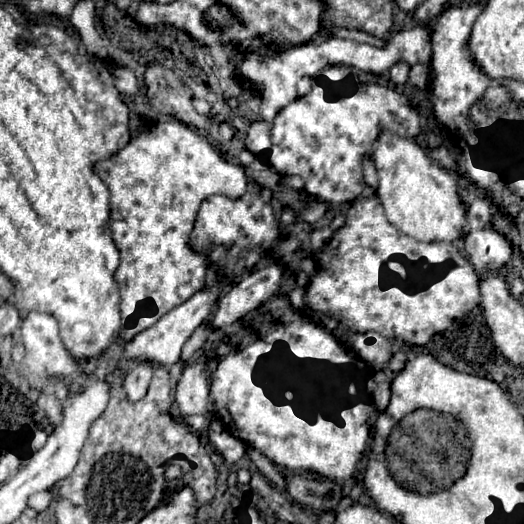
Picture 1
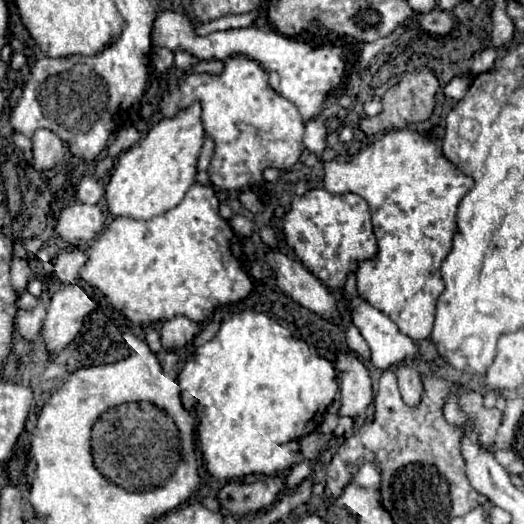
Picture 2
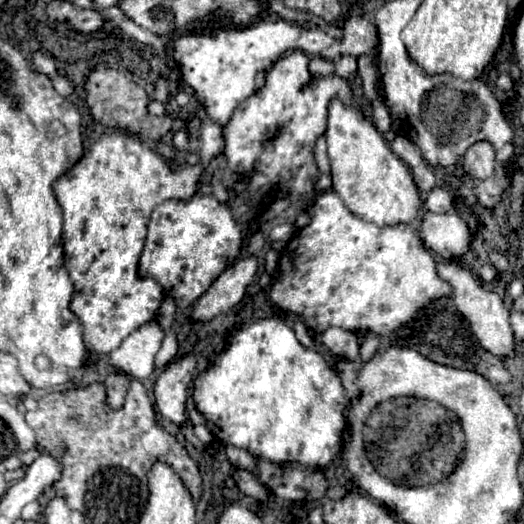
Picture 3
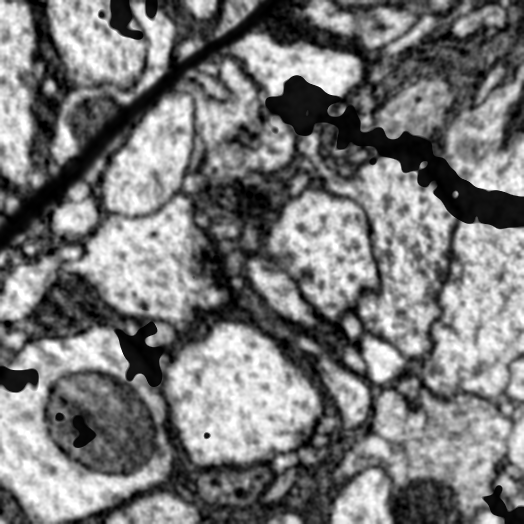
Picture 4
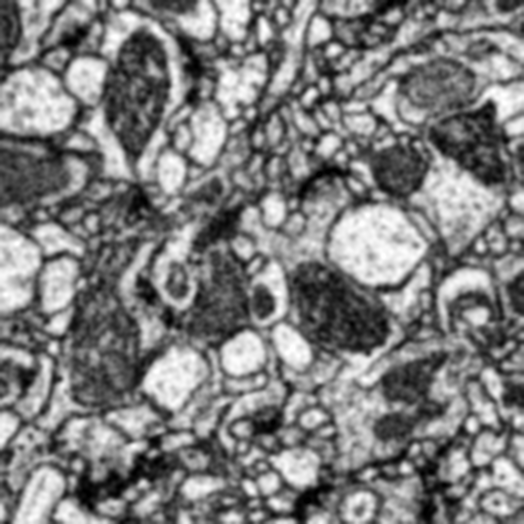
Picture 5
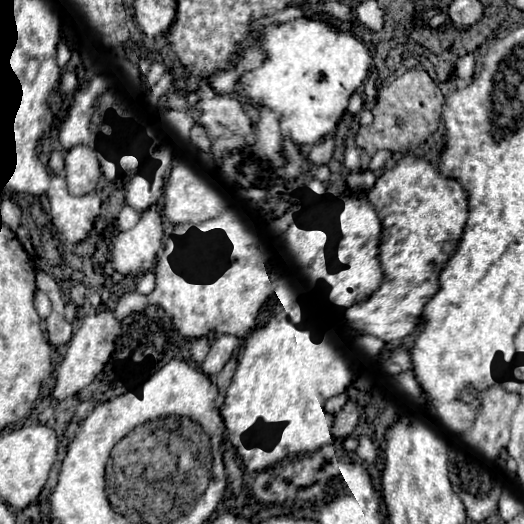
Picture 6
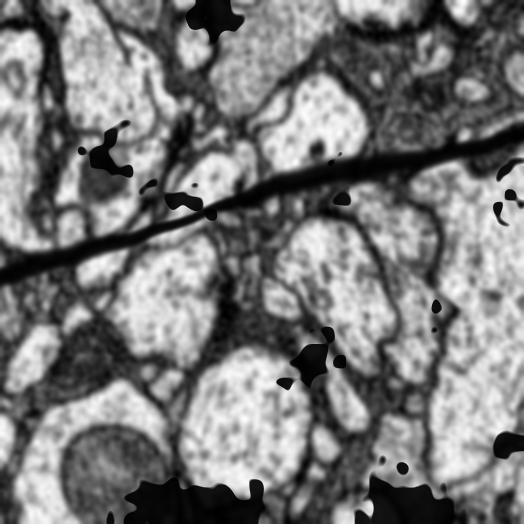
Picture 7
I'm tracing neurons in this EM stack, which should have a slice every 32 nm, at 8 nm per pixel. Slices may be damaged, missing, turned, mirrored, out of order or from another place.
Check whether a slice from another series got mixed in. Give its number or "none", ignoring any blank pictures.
5

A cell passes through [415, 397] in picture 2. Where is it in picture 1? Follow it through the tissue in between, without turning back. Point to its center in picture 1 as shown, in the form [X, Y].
[136, 382]

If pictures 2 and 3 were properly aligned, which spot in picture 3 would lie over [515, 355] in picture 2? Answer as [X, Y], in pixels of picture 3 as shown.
[0, 369]

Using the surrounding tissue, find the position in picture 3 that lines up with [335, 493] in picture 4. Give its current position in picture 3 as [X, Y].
[192, 485]

